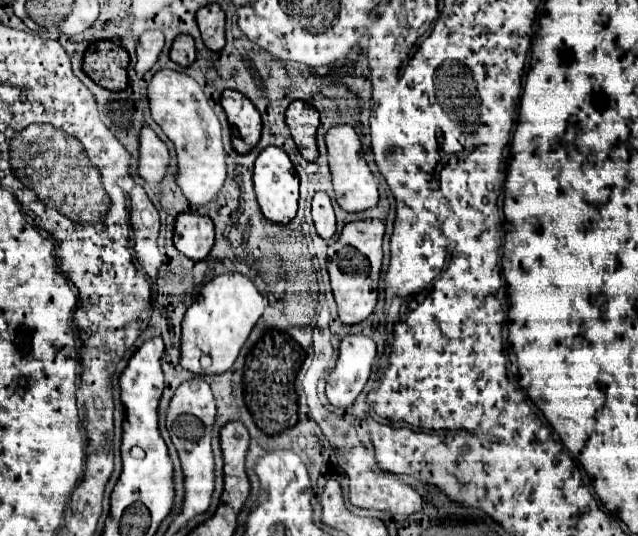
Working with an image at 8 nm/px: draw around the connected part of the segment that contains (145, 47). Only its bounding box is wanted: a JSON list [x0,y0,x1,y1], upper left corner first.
[135,30,165,74]

